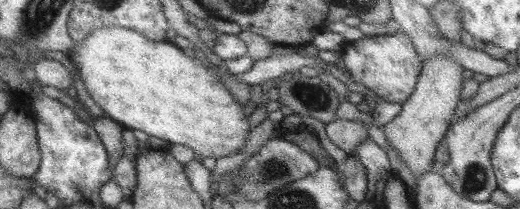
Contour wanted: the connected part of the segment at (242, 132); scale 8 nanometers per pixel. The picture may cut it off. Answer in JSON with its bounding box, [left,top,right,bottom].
[68,28,251,159]

